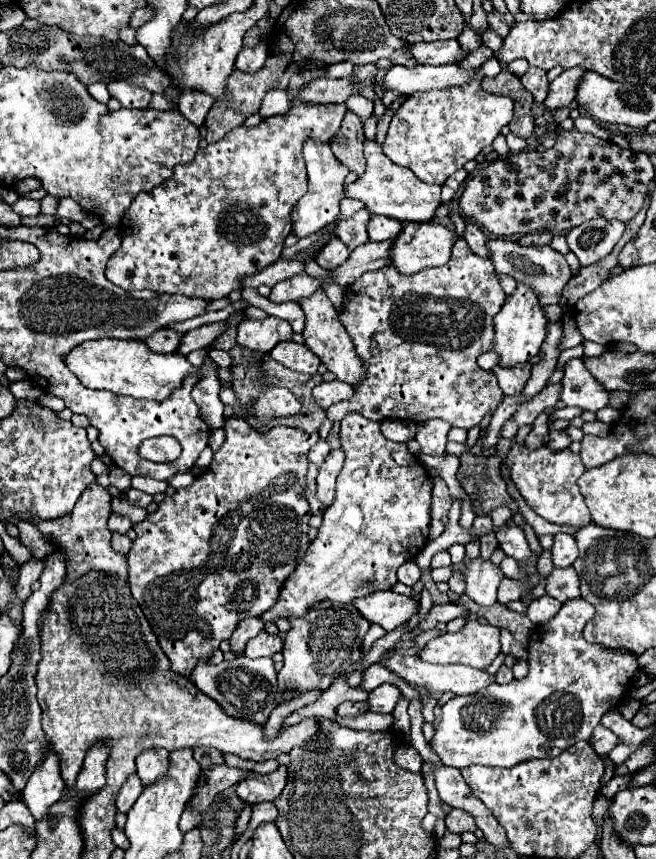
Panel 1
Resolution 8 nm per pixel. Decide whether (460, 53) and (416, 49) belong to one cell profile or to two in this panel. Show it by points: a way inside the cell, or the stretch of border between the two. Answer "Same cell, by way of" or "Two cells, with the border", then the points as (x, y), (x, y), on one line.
Same cell, by way of (438, 55)

